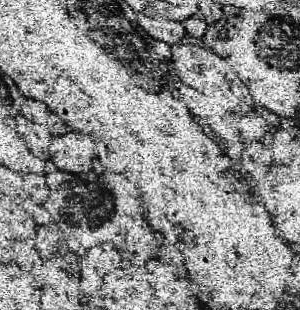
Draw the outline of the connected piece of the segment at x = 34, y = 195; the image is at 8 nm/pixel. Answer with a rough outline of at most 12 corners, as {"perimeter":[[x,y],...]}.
{"perimeter":[[24,172],[22,188],[34,204],[48,198],[44,174]]}

